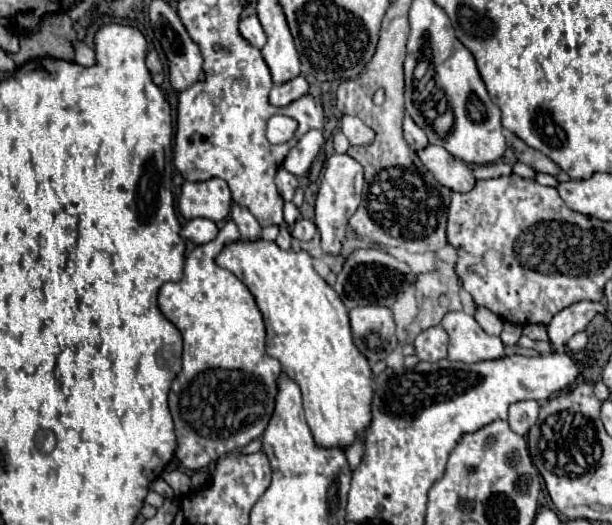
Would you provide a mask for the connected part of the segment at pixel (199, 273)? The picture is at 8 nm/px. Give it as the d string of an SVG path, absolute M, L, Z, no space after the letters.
M230 220L220 230L220 234L204 244L196 246L192 254L186 258L184 278L180 282L166 282L158 292L160 312L182 332L184 336L184 354L182 354L182 372L174 378L168 408L174 420L176 432L176 456L182 462L184 470L200 470L214 464L220 456L244 448L248 442L262 436L266 430L270 416L274 412L276 394L278 394L278 378L282 374L280 362L266 354L264 338L264 320L262 314L250 294L250 290L228 270L216 264L216 256L228 244L228 240L238 240L238 226Z

